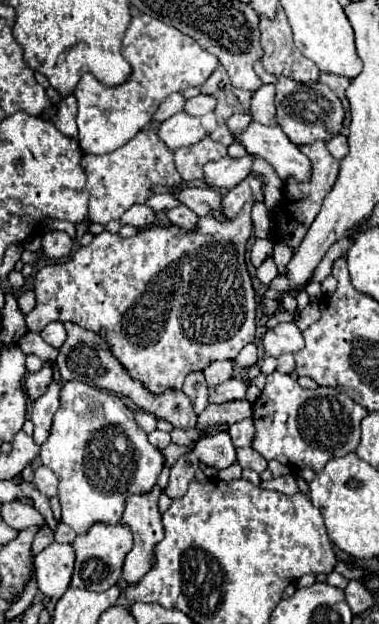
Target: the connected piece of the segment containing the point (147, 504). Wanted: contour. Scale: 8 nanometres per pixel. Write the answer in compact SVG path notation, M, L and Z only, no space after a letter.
M154 485L150 491L146 493L138 493L126 499L126 509L122 515L122 523L128 525L134 533L134 547L132 551L126 555L124 561L124 569L122 569L122 579L126 583L134 583L138 581L138 577L144 577L150 571L150 565L154 563L154 545L162 541L164 537L164 527L162 527L162 515L158 511L158 497L162 495L162 489L158 485Z

